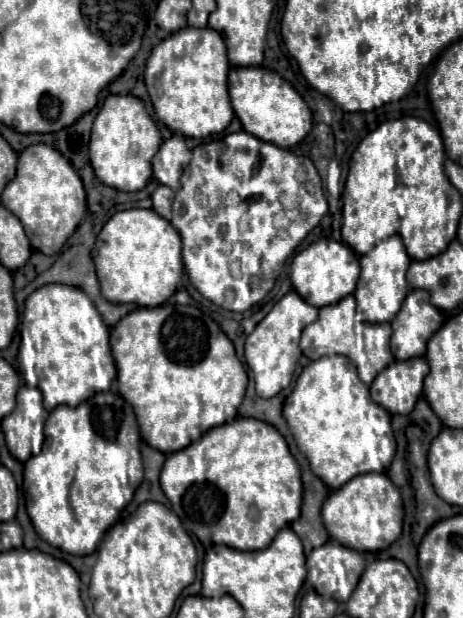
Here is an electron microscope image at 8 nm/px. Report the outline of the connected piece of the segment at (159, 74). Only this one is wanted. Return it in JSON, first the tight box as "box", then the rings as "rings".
{"box":[144,27,232,137],"rings":[[[184,27],[160,41],[146,61],[144,83],[156,109],[156,117],[172,131],[184,137],[210,137],[222,133],[232,117],[232,105],[226,87],[228,75],[226,43],[212,29]]]}

